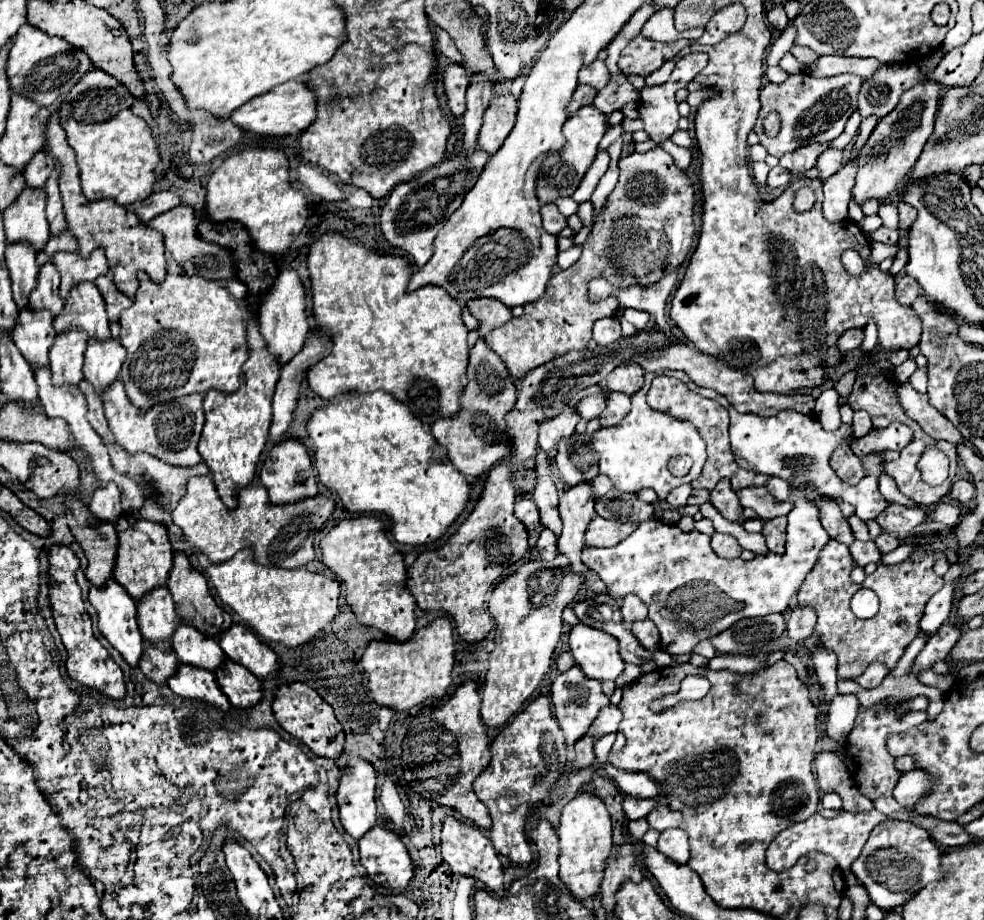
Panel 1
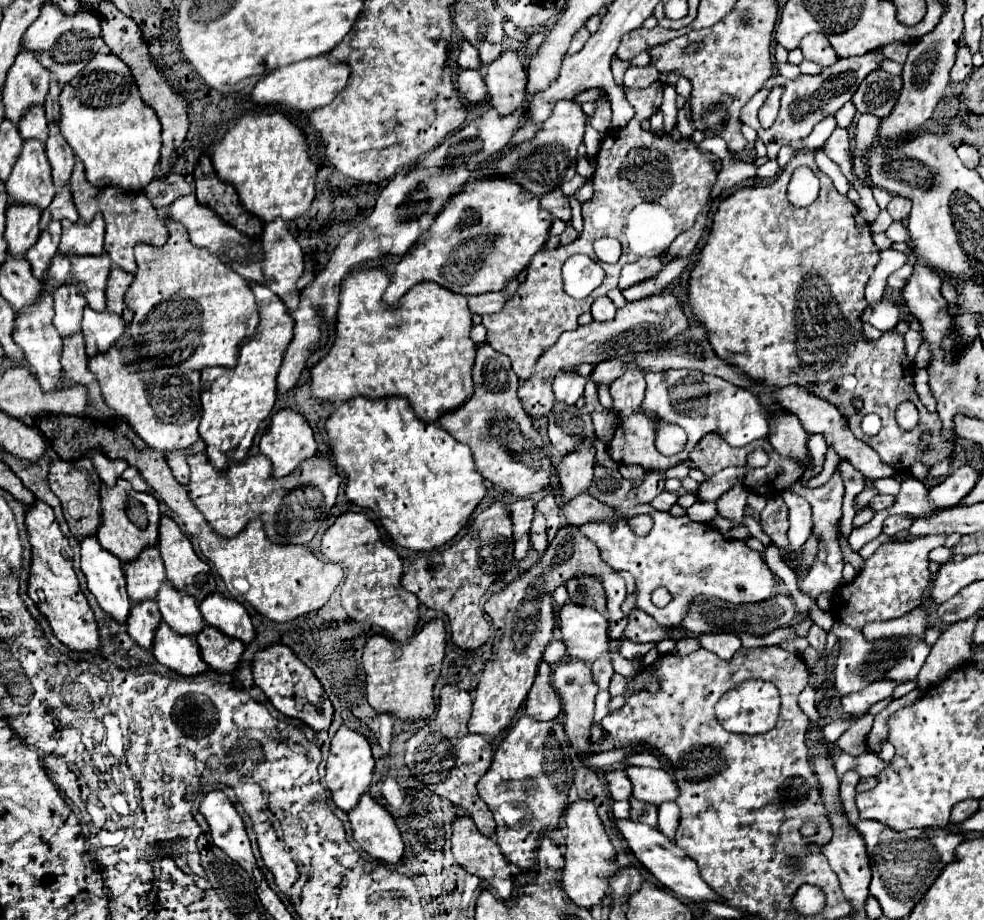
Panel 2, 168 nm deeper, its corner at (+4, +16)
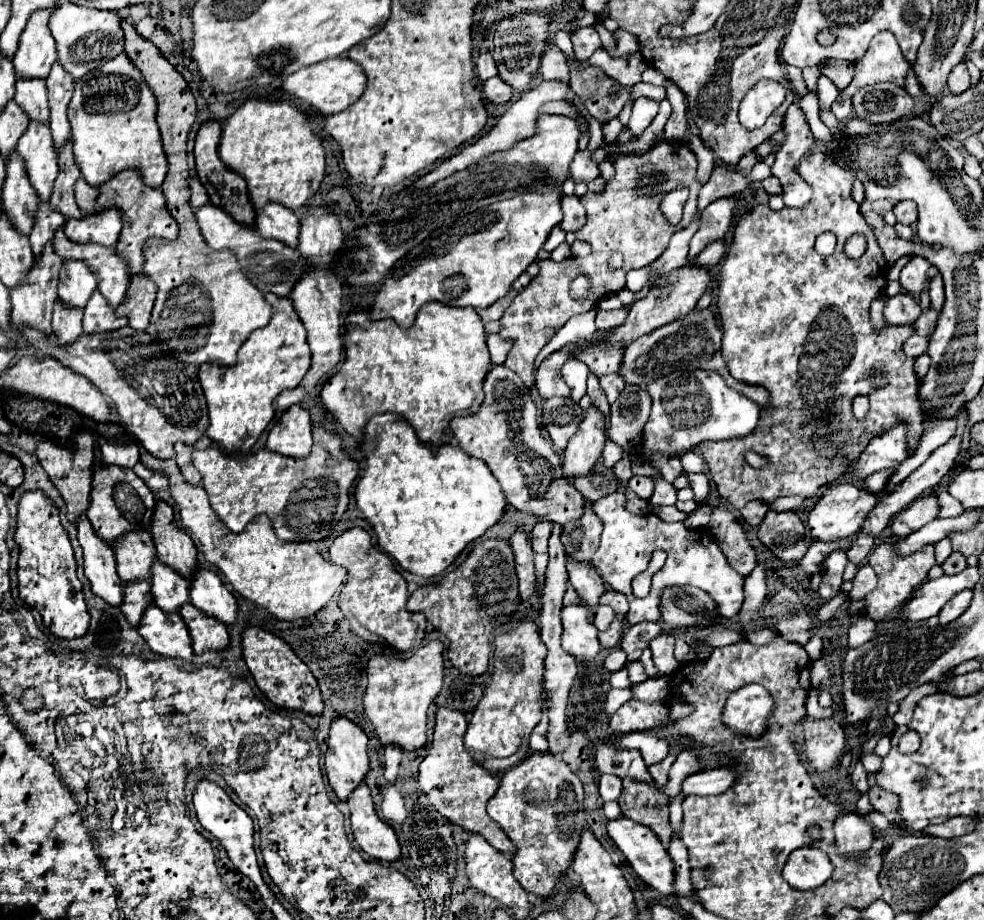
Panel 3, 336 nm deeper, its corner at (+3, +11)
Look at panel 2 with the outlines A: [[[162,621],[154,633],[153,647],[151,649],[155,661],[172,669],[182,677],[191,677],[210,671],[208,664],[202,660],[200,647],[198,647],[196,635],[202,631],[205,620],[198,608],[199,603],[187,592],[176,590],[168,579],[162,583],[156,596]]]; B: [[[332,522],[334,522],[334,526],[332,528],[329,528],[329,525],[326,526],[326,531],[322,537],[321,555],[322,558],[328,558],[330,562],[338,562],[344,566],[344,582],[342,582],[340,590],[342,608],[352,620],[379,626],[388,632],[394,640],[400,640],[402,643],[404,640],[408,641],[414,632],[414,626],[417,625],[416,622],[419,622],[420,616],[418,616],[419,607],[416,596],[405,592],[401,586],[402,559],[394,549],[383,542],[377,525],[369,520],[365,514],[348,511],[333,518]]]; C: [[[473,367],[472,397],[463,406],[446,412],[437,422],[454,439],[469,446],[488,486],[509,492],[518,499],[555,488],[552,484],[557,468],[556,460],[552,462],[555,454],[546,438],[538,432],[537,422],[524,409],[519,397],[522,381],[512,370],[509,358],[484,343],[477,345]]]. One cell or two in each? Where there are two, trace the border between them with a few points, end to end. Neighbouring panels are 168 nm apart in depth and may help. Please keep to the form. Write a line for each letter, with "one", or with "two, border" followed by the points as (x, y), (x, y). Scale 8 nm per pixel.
A: two, border (162, 621), (165, 621), (179, 633), (195, 637)
B: one
C: one

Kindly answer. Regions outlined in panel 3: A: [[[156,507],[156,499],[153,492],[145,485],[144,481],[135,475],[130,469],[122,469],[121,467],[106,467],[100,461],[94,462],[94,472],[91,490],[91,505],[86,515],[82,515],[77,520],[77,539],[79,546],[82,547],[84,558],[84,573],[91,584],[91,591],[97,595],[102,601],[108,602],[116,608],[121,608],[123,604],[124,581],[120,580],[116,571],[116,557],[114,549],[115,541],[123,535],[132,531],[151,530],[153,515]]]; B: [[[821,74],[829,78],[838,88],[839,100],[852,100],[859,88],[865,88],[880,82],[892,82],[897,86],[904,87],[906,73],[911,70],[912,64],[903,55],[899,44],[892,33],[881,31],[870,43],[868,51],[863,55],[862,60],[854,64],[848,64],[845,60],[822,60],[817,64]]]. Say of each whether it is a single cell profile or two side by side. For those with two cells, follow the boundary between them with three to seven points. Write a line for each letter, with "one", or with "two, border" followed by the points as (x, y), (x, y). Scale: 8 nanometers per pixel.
A: two, border (86, 515), (94, 532), (111, 546)
B: two, border (854, 64), (852, 78), (845, 87), (838, 90)

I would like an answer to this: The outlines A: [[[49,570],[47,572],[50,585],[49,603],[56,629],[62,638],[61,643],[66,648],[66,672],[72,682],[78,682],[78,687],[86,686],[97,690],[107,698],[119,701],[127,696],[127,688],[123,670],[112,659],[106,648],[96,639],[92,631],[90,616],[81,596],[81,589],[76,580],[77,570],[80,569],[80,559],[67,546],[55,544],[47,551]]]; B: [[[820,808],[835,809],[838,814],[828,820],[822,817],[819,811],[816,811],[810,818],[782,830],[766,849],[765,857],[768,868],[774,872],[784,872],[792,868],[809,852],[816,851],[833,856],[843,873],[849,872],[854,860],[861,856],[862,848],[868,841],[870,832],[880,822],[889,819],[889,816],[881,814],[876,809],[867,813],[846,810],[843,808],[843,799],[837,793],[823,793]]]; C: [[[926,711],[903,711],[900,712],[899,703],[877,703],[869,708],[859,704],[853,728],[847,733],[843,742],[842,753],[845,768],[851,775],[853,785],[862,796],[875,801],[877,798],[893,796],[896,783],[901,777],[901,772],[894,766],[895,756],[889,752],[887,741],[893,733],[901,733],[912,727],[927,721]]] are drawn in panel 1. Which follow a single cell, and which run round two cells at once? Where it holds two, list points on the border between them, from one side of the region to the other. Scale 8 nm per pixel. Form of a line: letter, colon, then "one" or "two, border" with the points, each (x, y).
A: one
B: one
C: one

